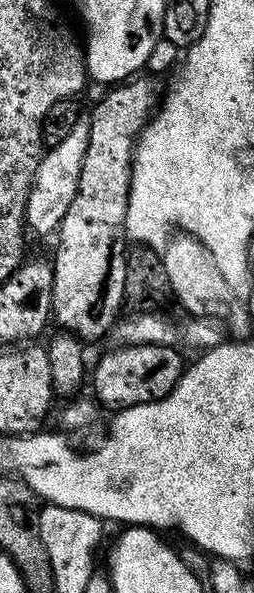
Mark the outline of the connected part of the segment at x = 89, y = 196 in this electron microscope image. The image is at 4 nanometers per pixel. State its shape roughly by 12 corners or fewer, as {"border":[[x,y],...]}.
{"border":[[133,77],[92,104],[55,232],[53,309],[82,341],[125,298],[137,136],[159,103]]}

